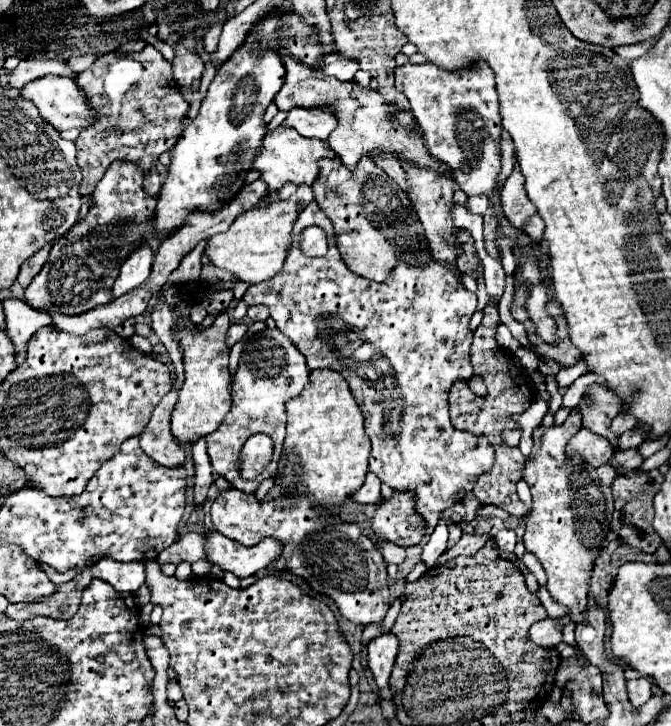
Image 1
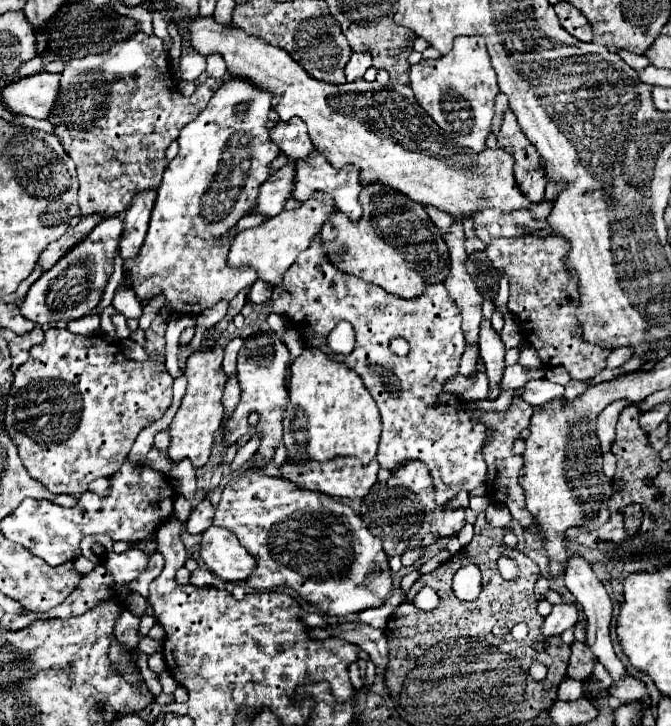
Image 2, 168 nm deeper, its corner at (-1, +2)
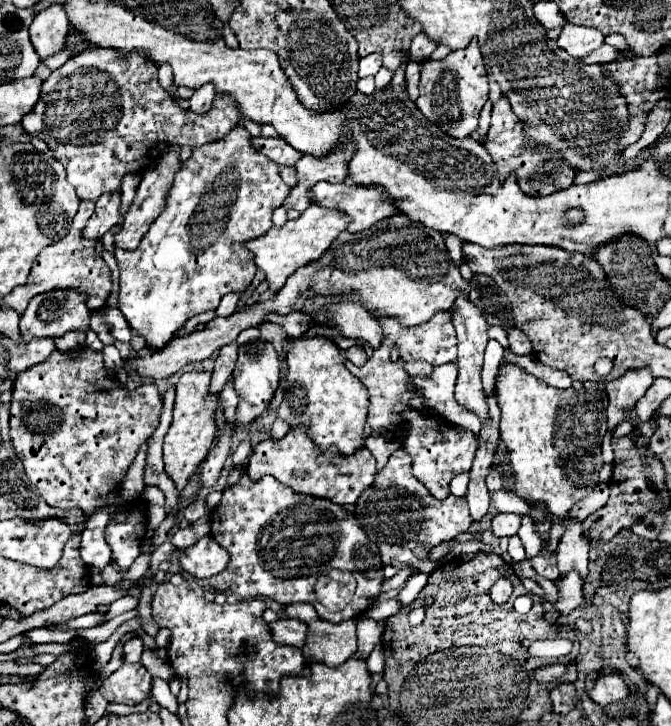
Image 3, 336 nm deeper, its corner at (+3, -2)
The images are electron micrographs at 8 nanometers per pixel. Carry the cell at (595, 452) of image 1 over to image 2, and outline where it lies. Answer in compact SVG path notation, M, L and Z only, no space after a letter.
M614 401L610 403L598 417L598 439L602 445L602 451L610 451L612 441L614 441L614 429L616 429L616 421L622 413L622 409L626 409L628 405L632 405L630 401Z

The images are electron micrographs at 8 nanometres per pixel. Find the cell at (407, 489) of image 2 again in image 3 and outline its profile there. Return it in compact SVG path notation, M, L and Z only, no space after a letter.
M404 449L392 453L388 465L376 475L372 487L358 497L354 515L366 535L378 545L382 563L398 569L414 565L414 569L422 573L432 573L436 569L436 563L426 559L428 551L440 543L452 541L472 523L466 499L450 495L444 501L436 501L428 491L424 491L424 485L414 475L408 475L408 455Z

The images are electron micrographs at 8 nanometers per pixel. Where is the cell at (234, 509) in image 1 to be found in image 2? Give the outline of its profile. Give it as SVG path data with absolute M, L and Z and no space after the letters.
M260 469L244 471L226 483L214 525L232 531L254 555L256 567L246 583L256 591L286 585L322 613L338 617L378 607L392 591L382 541L368 531L352 507L324 493L298 489L290 481L264 475Z

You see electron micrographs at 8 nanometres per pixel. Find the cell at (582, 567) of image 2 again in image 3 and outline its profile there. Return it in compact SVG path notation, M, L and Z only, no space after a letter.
M580 523L570 525L558 545L558 569L560 575L566 575L568 571L578 571L582 581L588 577L588 541L582 535Z

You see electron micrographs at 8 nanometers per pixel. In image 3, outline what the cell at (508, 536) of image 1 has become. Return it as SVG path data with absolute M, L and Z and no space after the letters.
M518 535L510 537L510 543L508 543L508 555L514 559L514 561L524 561L526 559L526 551L524 551L524 545L520 541Z

